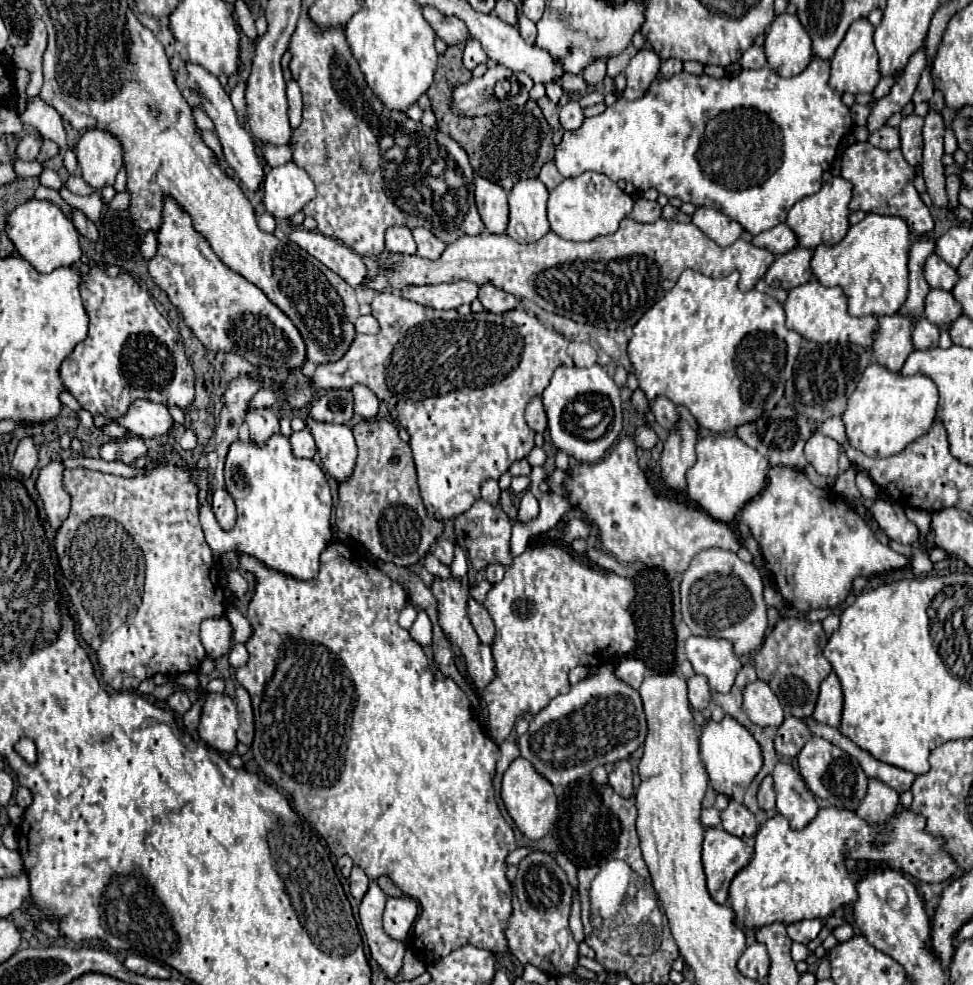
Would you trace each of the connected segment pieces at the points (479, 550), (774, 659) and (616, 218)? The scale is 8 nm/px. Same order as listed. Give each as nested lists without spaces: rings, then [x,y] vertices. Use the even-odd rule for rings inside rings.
[[[482,499],[474,501],[474,505],[466,513],[462,513],[460,517],[454,519],[456,543],[468,553],[476,571],[484,569],[488,563],[508,565],[512,561],[510,531],[512,531],[512,521],[506,517],[502,507],[500,505],[490,505],[488,501],[482,501]]]
[[[784,617],[776,623],[776,627],[766,635],[762,647],[754,655],[754,667],[758,679],[766,681],[770,689],[776,693],[780,703],[792,707],[792,715],[798,719],[806,719],[812,715],[818,699],[818,689],[822,679],[832,671],[832,665],[826,661],[822,649],[828,637],[820,625],[820,621],[804,621],[794,617]]]
[[[582,173],[574,179],[564,179],[550,191],[548,221],[550,229],[570,241],[592,241],[594,237],[616,233],[620,221],[630,215],[634,199],[626,195],[604,173]]]

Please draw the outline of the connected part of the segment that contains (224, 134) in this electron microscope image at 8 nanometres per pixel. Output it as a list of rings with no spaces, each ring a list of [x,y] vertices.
[[[188,61],[186,65],[188,69],[188,79],[186,79],[186,87],[190,89],[196,89],[200,95],[202,95],[202,105],[204,105],[204,111],[208,113],[208,117],[214,121],[216,125],[216,133],[220,137],[220,143],[224,147],[224,155],[226,155],[226,161],[228,165],[234,169],[238,181],[250,189],[250,191],[258,191],[260,185],[262,185],[262,177],[264,177],[264,165],[262,165],[262,159],[256,151],[256,145],[254,145],[254,139],[248,135],[246,129],[240,127],[238,119],[236,119],[236,111],[232,107],[232,101],[228,97],[228,93],[224,91],[224,87],[220,85],[218,77],[214,77],[212,73],[208,73],[206,69],[202,69],[200,65],[194,65]]]

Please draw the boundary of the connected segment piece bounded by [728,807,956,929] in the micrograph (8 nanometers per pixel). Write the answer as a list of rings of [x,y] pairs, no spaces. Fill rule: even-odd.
[[[820,809],[816,819],[800,831],[790,829],[786,817],[776,815],[768,819],[760,831],[756,833],[754,855],[750,863],[736,873],[728,889],[728,903],[734,909],[734,923],[742,929],[760,929],[772,923],[798,923],[804,919],[826,919],[838,907],[856,901],[856,883],[866,875],[866,871],[874,865],[880,867],[894,867],[902,873],[910,873],[918,881],[926,883],[942,883],[952,877],[956,871],[956,863],[952,857],[942,849],[942,837],[932,837],[924,831],[926,819],[914,815],[912,811],[902,811],[884,827],[870,827],[864,819],[860,819],[854,811],[846,809]]]

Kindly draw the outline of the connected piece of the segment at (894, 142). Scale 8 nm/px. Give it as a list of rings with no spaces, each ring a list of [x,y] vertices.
[[[884,125],[878,131],[868,135],[868,143],[872,143],[878,149],[898,149],[900,147],[900,135],[896,127]]]

